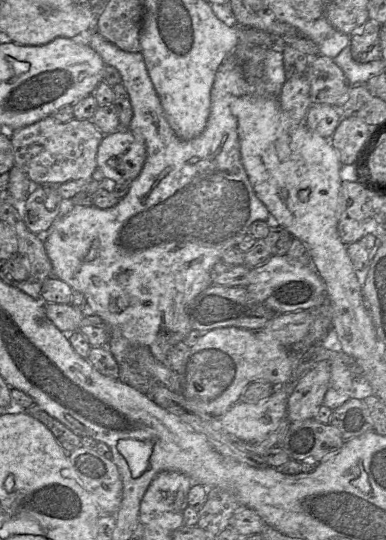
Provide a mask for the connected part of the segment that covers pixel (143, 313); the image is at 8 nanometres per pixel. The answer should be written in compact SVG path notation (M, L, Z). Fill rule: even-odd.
M97 31L91 33L89 37L89 46L100 55L106 65L110 65L119 71L122 77L122 83L129 94L133 108L133 117L129 130L139 142L144 144L146 148L146 159L141 172L136 179L133 180L128 194L121 199L118 204L108 209L101 209L94 205L75 205L66 215L62 217L59 217L58 215L47 233L42 236L42 239L44 240L46 252L52 263L53 276L66 282L73 291L81 292L87 300L87 311L85 313L92 313L99 316L109 326L110 340L107 344L107 348L119 364L119 379L129 386L148 394L152 386L158 383L150 377L140 374L136 369L133 369L128 364L128 349L134 345L145 345L159 361L164 363L169 351L177 343L183 341L192 330L189 318L189 308L191 307L194 298L212 285L211 271L215 264L222 262L224 253L228 249L237 246L246 235L250 234L249 229L253 222L259 220L266 221L270 215L268 208L256 195L242 164L238 122L231 112L230 105L237 97L249 94L259 94L279 98L282 87L287 80L284 69L283 52L274 51L268 48L236 48L233 54L227 57L216 73L211 92L211 111L205 129L199 136L191 140L182 140L175 134L165 117L160 98L148 74L143 54L141 52L132 53L123 51L108 40L104 39Z

